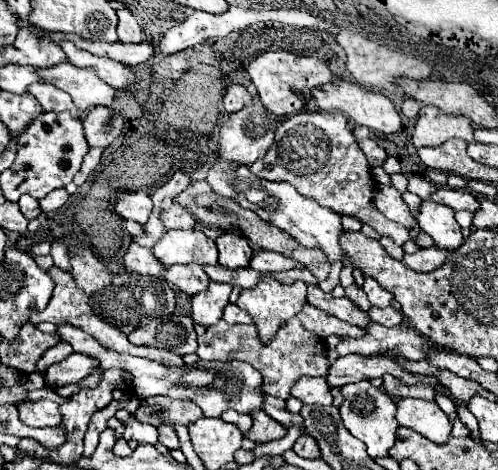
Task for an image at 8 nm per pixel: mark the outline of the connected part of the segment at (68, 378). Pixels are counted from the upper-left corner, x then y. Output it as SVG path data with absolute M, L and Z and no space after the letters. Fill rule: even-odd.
M72 353L70 357L66 357L60 363L54 363L46 369L46 385L56 387L56 385L70 385L70 383L80 383L82 379L86 379L92 369L100 367L100 361L96 361L94 357L88 355L80 355L80 353Z

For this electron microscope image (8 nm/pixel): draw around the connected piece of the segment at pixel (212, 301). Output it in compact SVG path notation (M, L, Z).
M210 281L204 293L192 295L192 319L206 327L214 325L222 317L230 291L232 291L232 285Z

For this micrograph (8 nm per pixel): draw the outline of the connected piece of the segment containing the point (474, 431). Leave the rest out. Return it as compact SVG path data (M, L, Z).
M457 406L458 418L469 428L471 437L477 443L482 443L478 421L476 417L464 406Z

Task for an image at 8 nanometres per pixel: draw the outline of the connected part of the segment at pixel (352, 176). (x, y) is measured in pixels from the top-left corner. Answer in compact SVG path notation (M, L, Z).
M300 111L294 117L288 117L280 123L278 139L272 143L272 149L268 149L264 159L252 163L250 171L268 181L286 181L294 185L300 195L318 201L322 207L334 209L338 215L356 217L382 237L390 237L396 245L404 245L410 239L408 229L386 219L374 207L372 191L376 183L370 175L370 165L356 145L348 119L340 113Z

